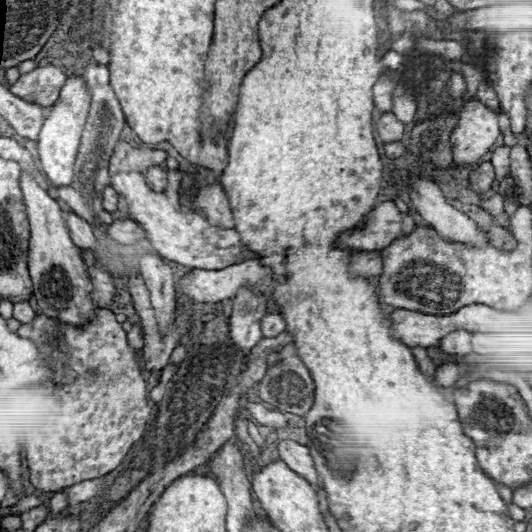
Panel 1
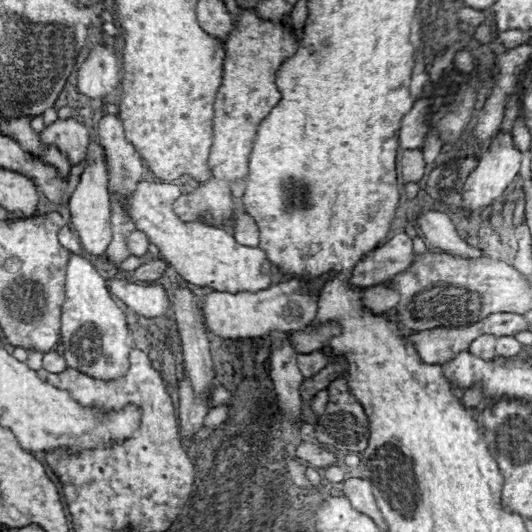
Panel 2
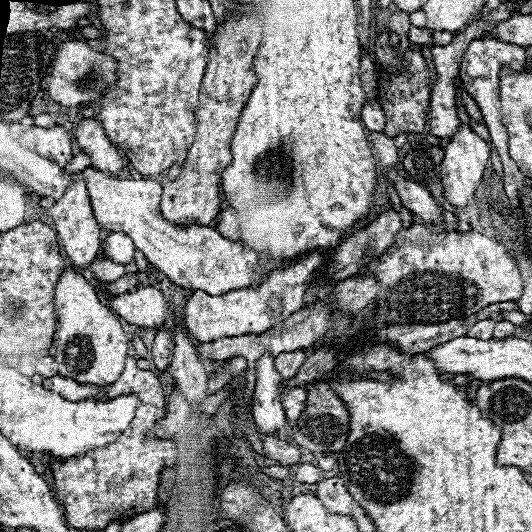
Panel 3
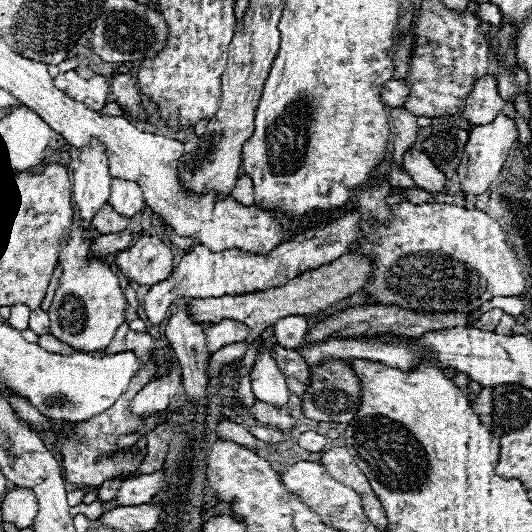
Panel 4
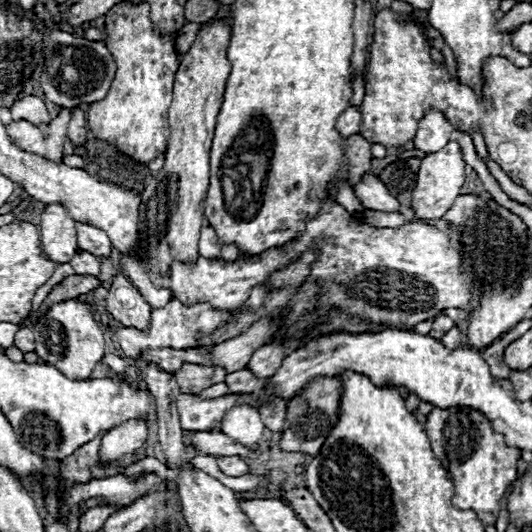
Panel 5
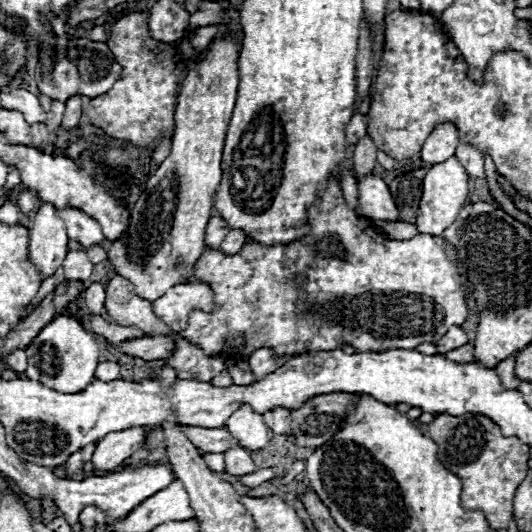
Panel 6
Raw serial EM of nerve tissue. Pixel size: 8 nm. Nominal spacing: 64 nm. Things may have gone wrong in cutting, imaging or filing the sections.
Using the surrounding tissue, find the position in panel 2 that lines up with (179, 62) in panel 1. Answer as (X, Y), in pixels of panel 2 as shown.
(187, 112)

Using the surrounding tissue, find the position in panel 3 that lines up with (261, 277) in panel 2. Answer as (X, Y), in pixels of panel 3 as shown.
(244, 272)

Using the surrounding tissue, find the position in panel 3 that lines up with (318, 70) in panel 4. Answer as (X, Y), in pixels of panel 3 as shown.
(301, 101)

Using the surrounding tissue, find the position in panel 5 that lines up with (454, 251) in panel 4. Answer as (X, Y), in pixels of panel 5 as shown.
(411, 264)

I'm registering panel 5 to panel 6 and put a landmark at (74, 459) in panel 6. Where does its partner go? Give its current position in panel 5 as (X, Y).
(78, 456)

